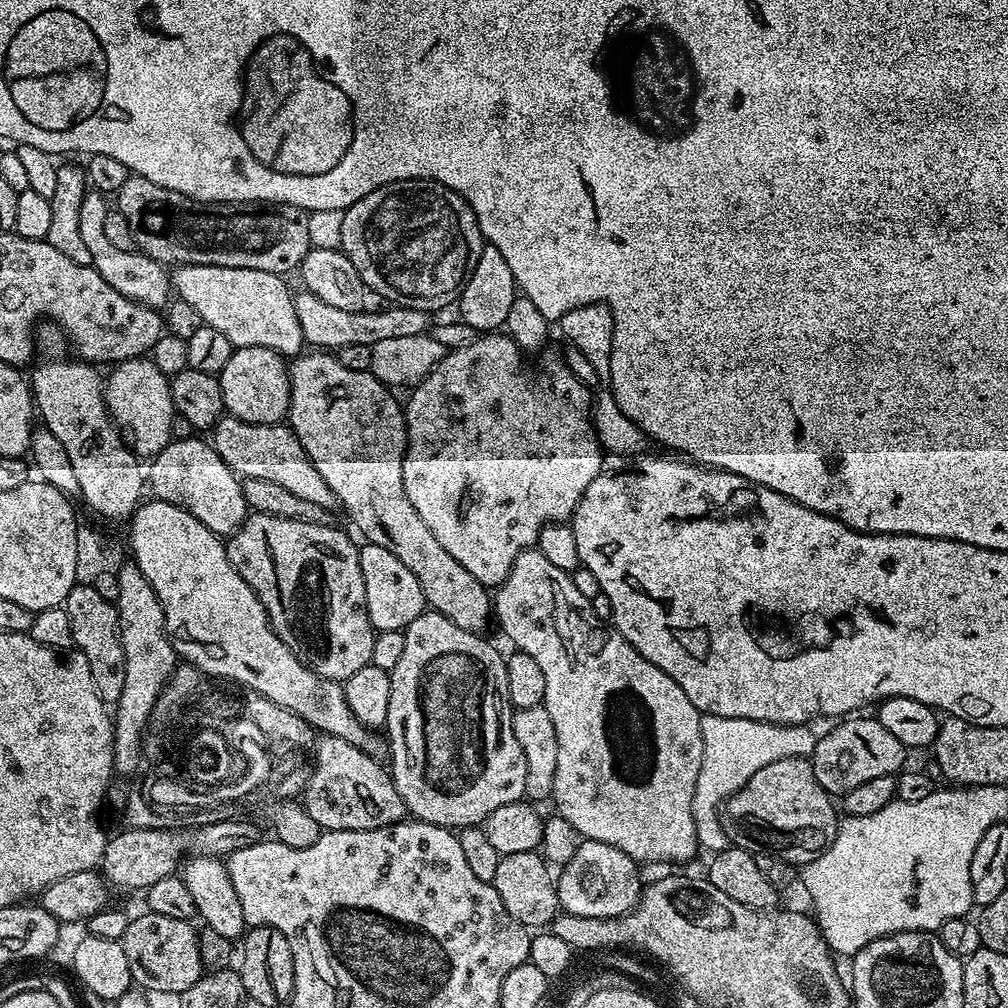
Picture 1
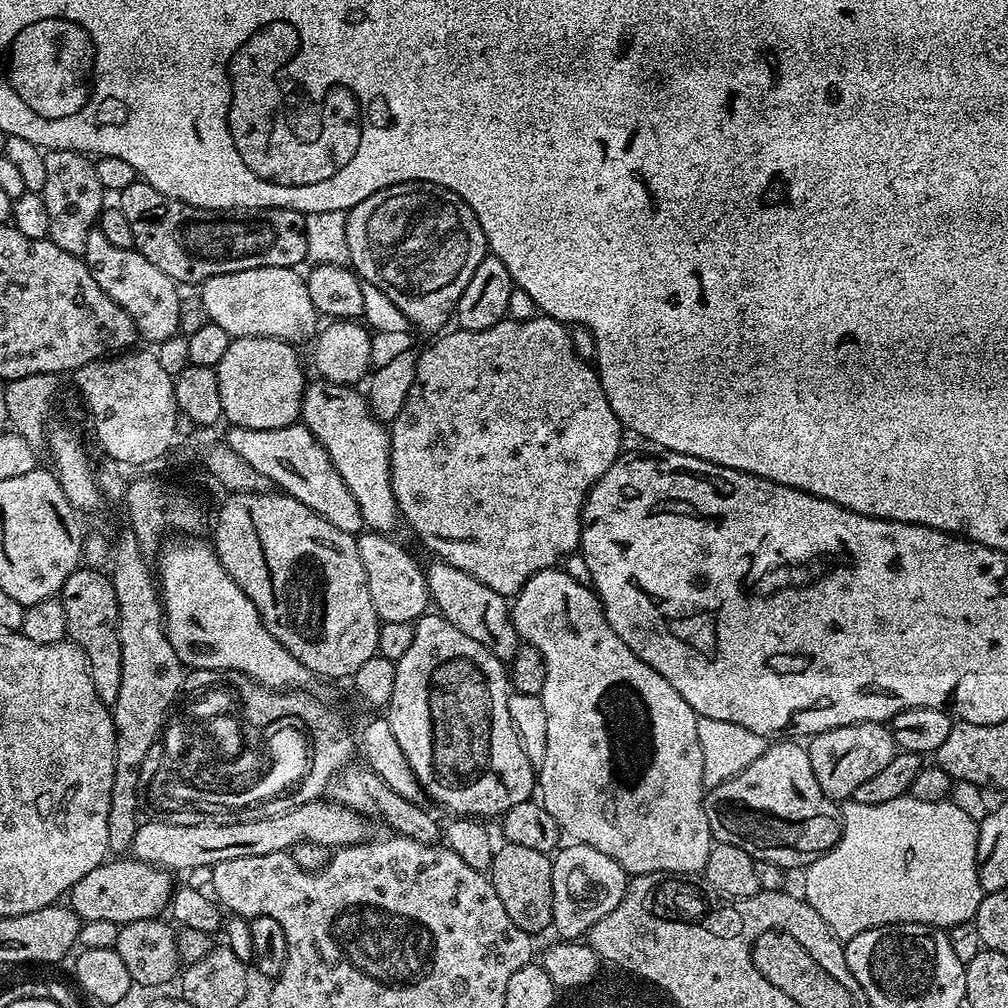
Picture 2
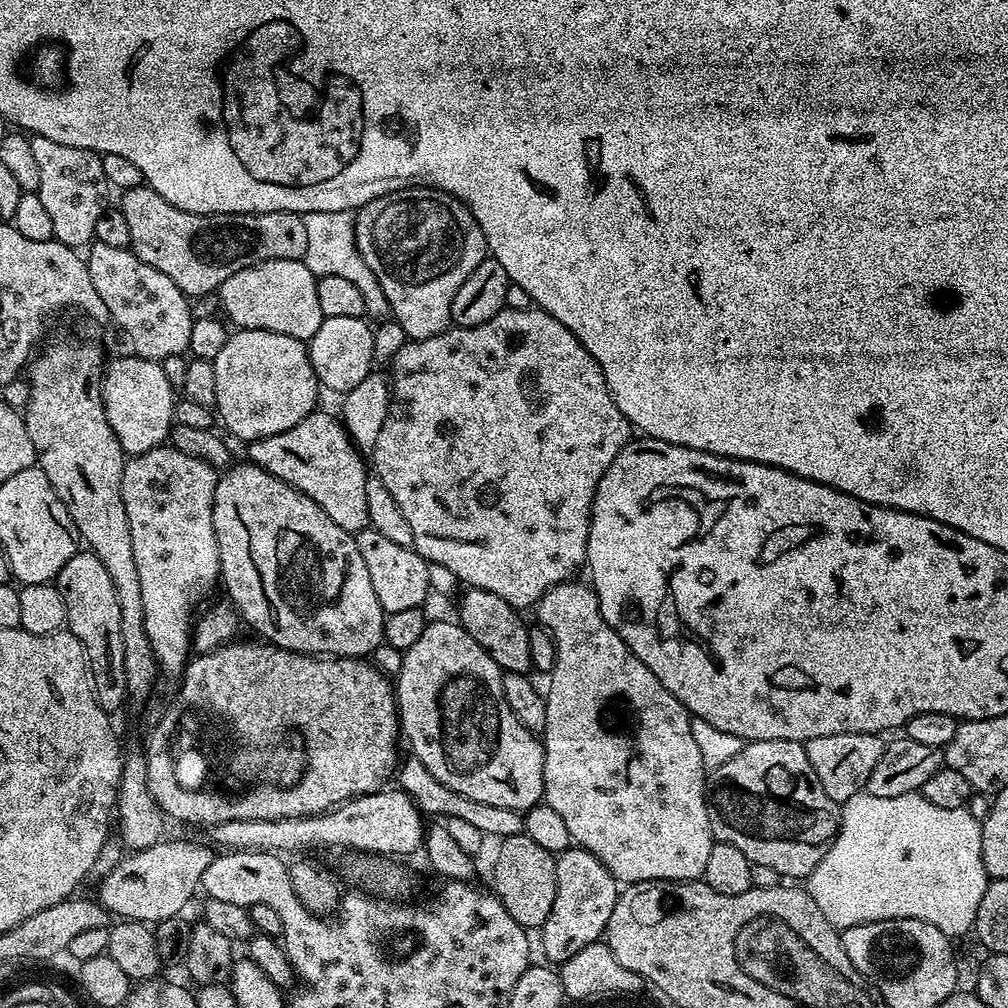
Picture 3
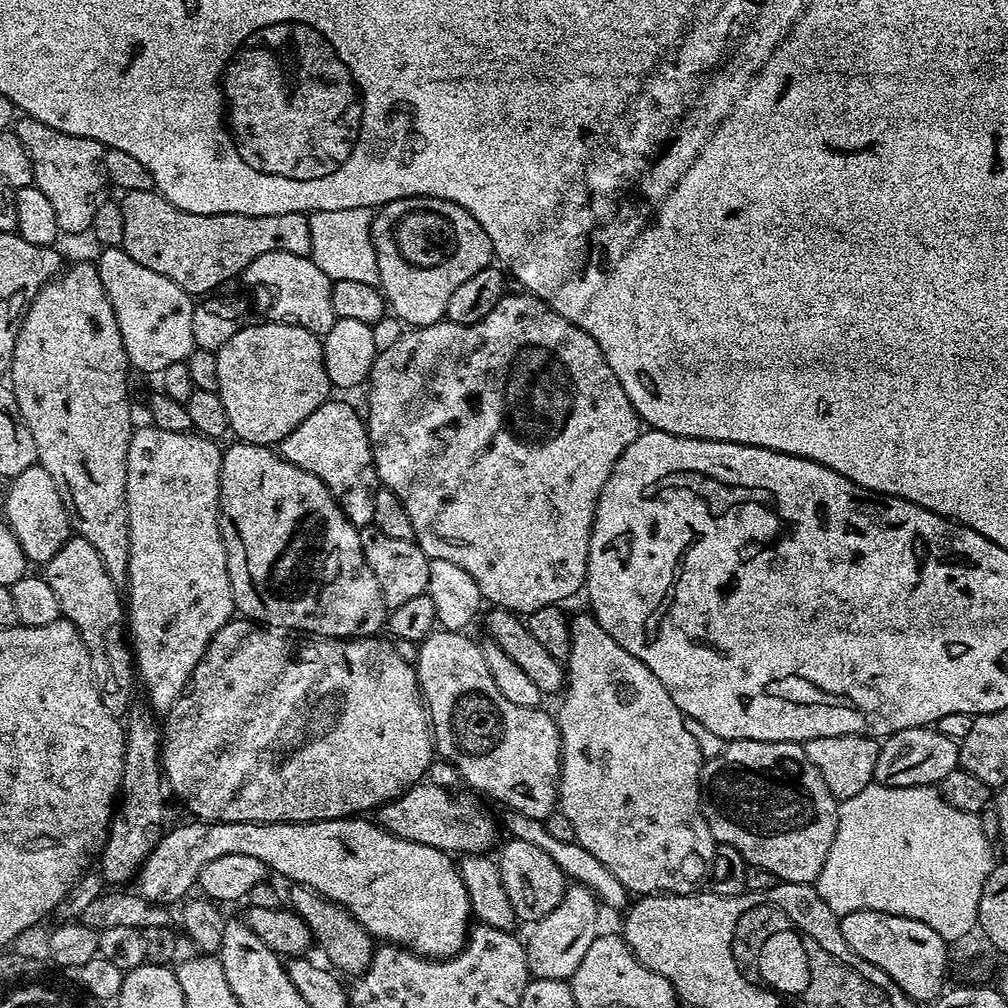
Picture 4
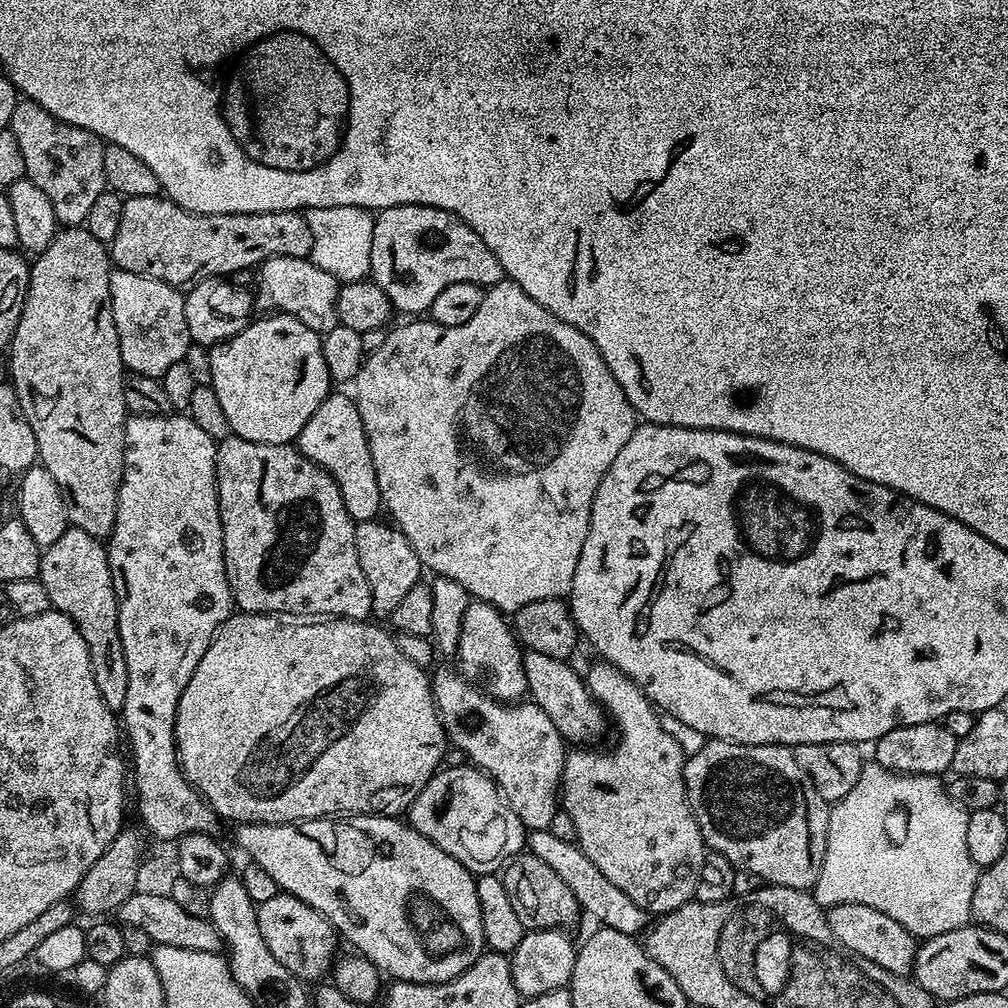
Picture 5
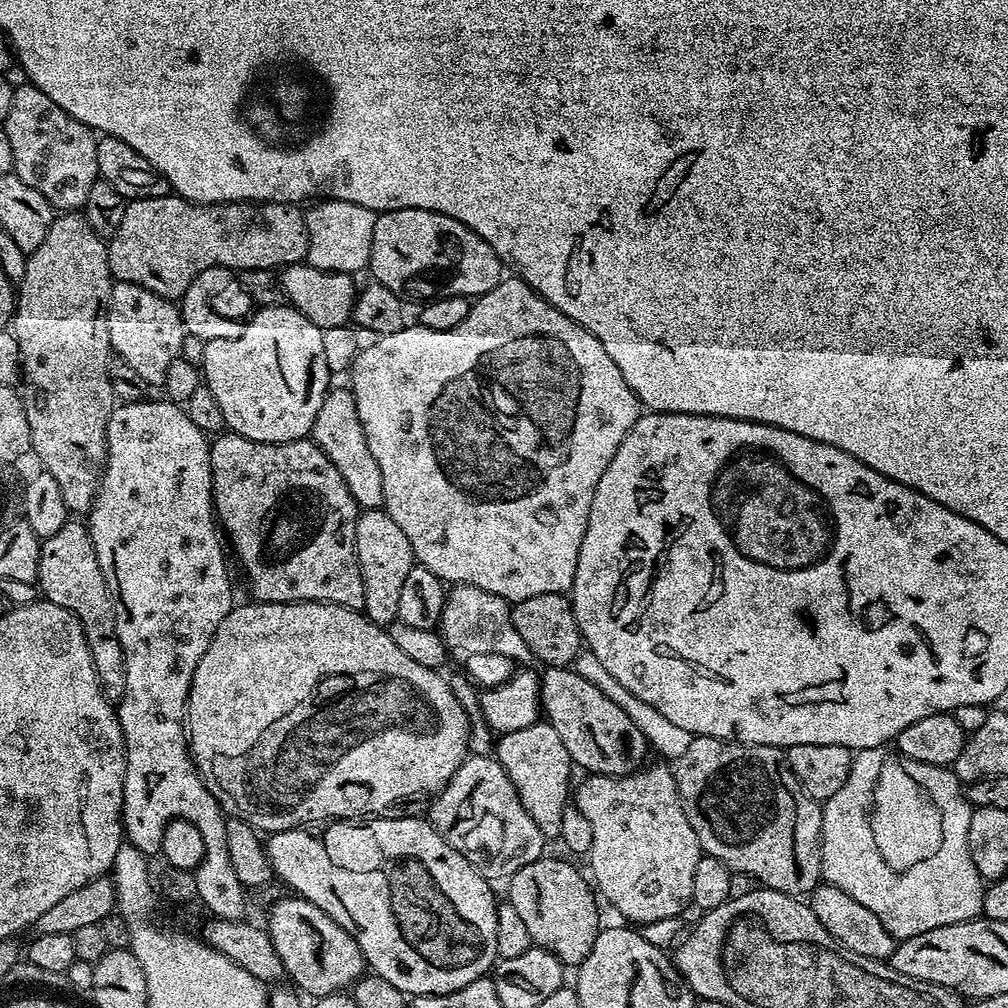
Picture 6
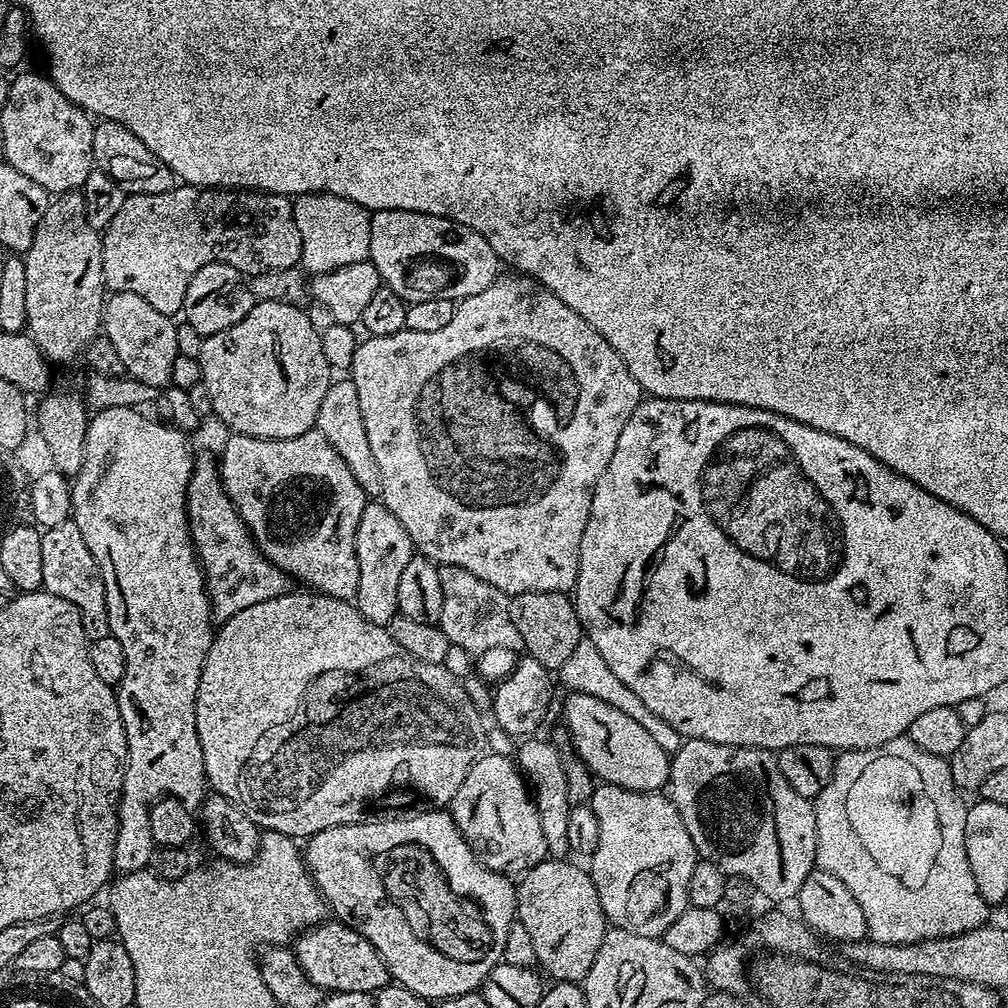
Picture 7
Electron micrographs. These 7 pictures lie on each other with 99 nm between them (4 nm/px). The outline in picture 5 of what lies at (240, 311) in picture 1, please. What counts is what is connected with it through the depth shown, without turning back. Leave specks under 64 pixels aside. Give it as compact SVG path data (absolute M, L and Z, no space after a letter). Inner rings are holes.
M275 256L259 265L260 280L264 283L264 292L277 304L281 313L301 320L317 334L328 333L336 327L336 299L340 293L340 284L326 270L322 270L311 259L293 256Z

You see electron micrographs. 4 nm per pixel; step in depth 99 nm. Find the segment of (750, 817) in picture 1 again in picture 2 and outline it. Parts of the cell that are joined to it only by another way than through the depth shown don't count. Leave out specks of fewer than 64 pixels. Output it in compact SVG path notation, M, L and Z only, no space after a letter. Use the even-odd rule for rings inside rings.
M788 738L769 743L763 754L754 758L750 766L746 766L746 770L707 789L704 798L704 809L710 822L713 841L738 846L746 850L746 854L750 854L753 860L776 863L785 870L803 870L811 866L839 842L842 835L842 812L836 808L839 808L837 801L830 799L822 786L818 786L818 778L814 778L807 747Z

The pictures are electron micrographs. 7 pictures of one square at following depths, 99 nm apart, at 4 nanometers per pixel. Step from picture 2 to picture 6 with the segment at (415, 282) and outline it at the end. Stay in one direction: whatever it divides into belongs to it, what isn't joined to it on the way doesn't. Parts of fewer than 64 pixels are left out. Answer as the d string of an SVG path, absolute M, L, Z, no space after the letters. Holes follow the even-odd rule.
M421 208L390 210L377 215L374 222L374 242L368 262L370 272L376 275L373 276L375 283L387 288L400 290L403 289L402 286L407 280L412 280L415 276L422 275L423 272L437 272L438 275L444 276L446 283L452 284L451 295L469 298L475 298L494 290L494 286L500 284L506 272L505 265L498 258L498 254L494 254L492 247L477 232L446 214Z

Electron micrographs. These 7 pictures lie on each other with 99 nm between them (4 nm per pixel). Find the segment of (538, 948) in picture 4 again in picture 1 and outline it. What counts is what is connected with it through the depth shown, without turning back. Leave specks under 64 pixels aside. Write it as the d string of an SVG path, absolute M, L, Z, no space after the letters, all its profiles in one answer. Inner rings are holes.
M581 839L574 854L559 869L555 877L556 893L561 909L582 918L624 916L636 907L642 891L642 879L636 873L637 861L622 850L606 846L606 842Z

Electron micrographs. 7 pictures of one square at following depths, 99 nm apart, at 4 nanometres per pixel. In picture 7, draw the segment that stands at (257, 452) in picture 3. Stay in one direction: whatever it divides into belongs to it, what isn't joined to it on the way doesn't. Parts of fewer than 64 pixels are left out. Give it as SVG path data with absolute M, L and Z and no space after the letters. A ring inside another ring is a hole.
M350 378L333 379L332 385L322 398L322 406L318 406L315 431L326 434L326 442L330 442L330 446L338 450L346 466L350 466L350 474L358 478L358 486L362 486L365 497L379 497L382 490L382 473L377 460L374 459L374 453L370 450L370 441L366 439L366 422L362 422L358 390L354 390L354 382Z

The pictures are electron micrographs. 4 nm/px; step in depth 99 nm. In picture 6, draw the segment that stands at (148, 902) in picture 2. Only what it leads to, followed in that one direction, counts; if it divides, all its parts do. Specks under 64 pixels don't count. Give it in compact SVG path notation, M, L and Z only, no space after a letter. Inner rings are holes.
M400 816L397 820L384 819L388 818L372 818L367 822L337 820L325 823L319 830L301 826L271 833L266 840L266 851L268 863L272 865L275 879L289 884L293 888L291 891L297 897L306 899L314 906L318 906L318 909L324 911L338 926L342 926L342 929L352 935L354 942L361 948L367 967L375 975L386 978L386 982L390 982L390 986L394 986L399 992L404 993L405 997L450 994L454 990L462 990L462 986L470 986L470 982L474 982L479 976L488 976L490 969L498 960L496 954L496 943L498 942L496 905L498 897L492 893L493 885L485 880L483 874L465 856L458 854L458 850L454 850L454 846L445 842L433 830L427 819L415 820L412 816Z

